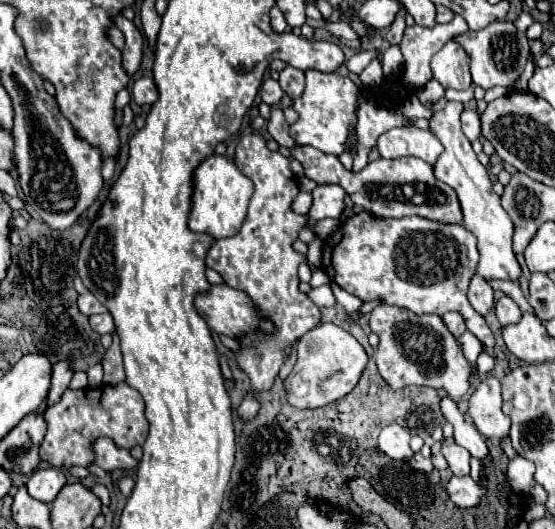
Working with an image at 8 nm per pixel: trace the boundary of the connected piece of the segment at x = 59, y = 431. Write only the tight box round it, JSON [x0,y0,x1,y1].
[39,383,149,469]

